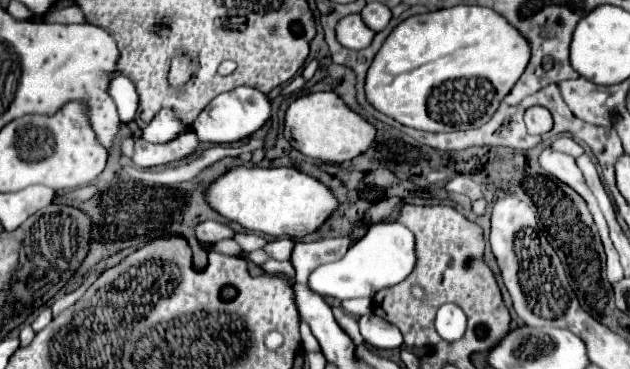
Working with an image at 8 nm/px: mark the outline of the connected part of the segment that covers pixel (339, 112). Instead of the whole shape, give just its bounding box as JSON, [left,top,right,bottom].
[285,92,375,164]

